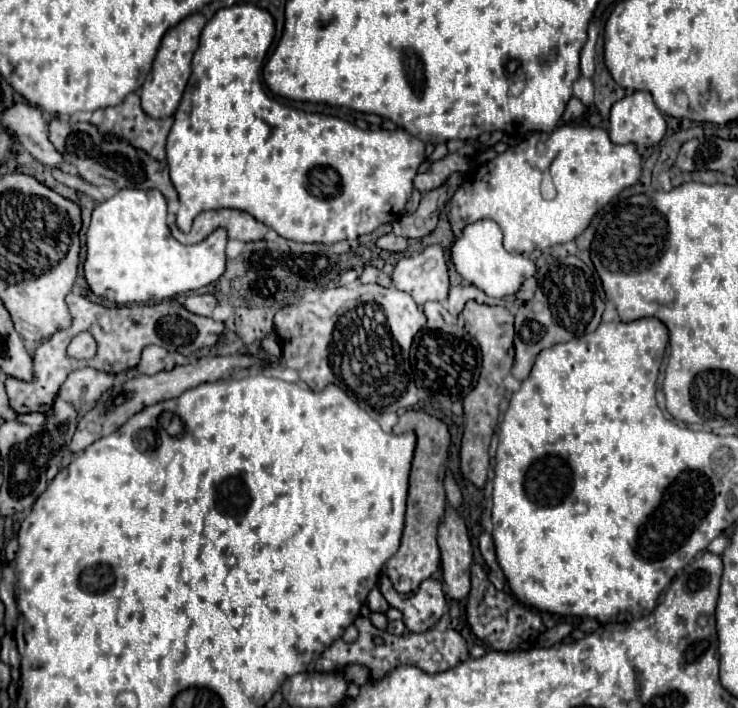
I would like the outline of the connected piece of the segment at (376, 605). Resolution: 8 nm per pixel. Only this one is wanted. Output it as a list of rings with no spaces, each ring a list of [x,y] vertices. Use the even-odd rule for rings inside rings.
[[[373,588],[371,592],[369,592],[369,598],[367,598],[367,602],[369,602],[369,608],[371,608],[371,612],[387,612],[391,606],[389,606],[389,602],[381,596],[381,592],[379,592],[379,588]]]

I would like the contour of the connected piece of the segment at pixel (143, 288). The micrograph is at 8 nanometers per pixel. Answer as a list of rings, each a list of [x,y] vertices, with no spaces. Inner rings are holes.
[[[119,190],[113,198],[101,202],[93,210],[91,226],[87,232],[87,258],[85,258],[85,280],[93,294],[103,296],[117,304],[129,304],[129,302],[153,302],[173,298],[175,294],[185,294],[199,290],[215,280],[221,278],[227,264],[227,232],[223,228],[217,228],[209,238],[205,238],[199,244],[185,246],[177,242],[167,224],[167,202],[165,196],[159,190]]]

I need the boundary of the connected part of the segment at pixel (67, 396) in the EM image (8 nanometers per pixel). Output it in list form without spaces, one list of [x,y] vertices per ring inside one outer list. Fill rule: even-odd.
[[[81,368],[67,376],[61,384],[59,398],[81,408],[83,404],[95,404],[103,392],[107,392],[115,382],[113,374],[99,372],[95,368]]]

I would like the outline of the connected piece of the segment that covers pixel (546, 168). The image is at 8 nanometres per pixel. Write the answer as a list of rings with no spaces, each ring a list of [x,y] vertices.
[[[567,124],[556,128],[555,131],[549,134],[545,132],[533,134],[531,138],[523,140],[521,144],[507,148],[507,150],[505,150],[503,154],[499,154],[495,160],[491,160],[491,162],[479,166],[479,172],[473,174],[473,176],[469,176],[469,178],[465,178],[463,184],[461,184],[461,186],[457,188],[457,192],[453,194],[453,198],[449,200],[449,222],[451,222],[453,234],[455,234],[455,236],[461,236],[463,230],[465,230],[465,226],[469,226],[469,224],[473,224],[473,222],[477,222],[477,220],[485,220],[485,218],[495,220],[495,222],[501,224],[501,232],[503,232],[503,236],[505,236],[505,242],[503,242],[503,244],[505,244],[505,250],[507,250],[507,252],[511,252],[511,254],[531,254],[533,250],[545,250],[545,248],[549,248],[549,246],[565,244],[577,238],[577,236],[589,226],[589,222],[593,220],[593,216],[595,216],[603,206],[607,206],[615,196],[619,196],[625,188],[633,186],[633,184],[639,180],[639,176],[641,176],[641,156],[637,154],[637,148],[635,148],[633,144],[623,144],[623,146],[613,144],[613,142],[609,140],[607,131],[600,127]]]

